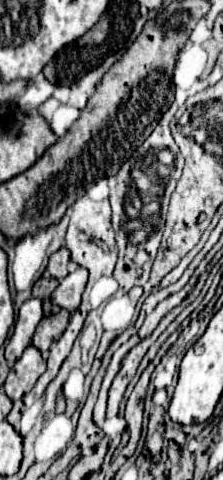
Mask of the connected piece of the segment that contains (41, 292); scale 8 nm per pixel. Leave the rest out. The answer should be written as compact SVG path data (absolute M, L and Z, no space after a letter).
M42 276L34 288L32 288L32 296L34 298L40 298L44 302L44 308L46 308L46 316L50 314L50 294L54 292L54 288L58 286L58 280L52 278L52 276Z

